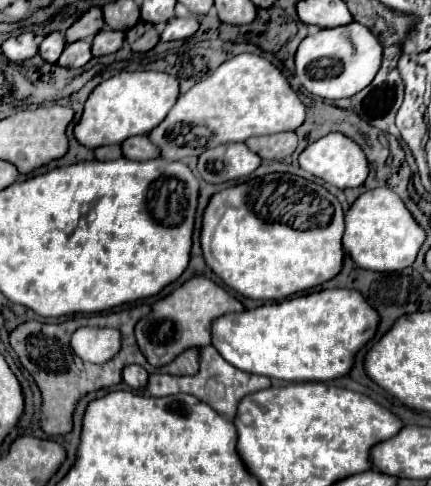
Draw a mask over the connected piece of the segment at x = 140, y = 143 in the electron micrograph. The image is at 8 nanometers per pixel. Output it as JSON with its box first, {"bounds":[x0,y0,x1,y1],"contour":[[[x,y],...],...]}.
{"bounds":[121,135,159,159],"contour":[[[135,135],[135,137],[129,137],[121,143],[121,149],[123,149],[123,155],[127,159],[155,159],[159,157],[159,149],[145,137],[145,135]]]}

